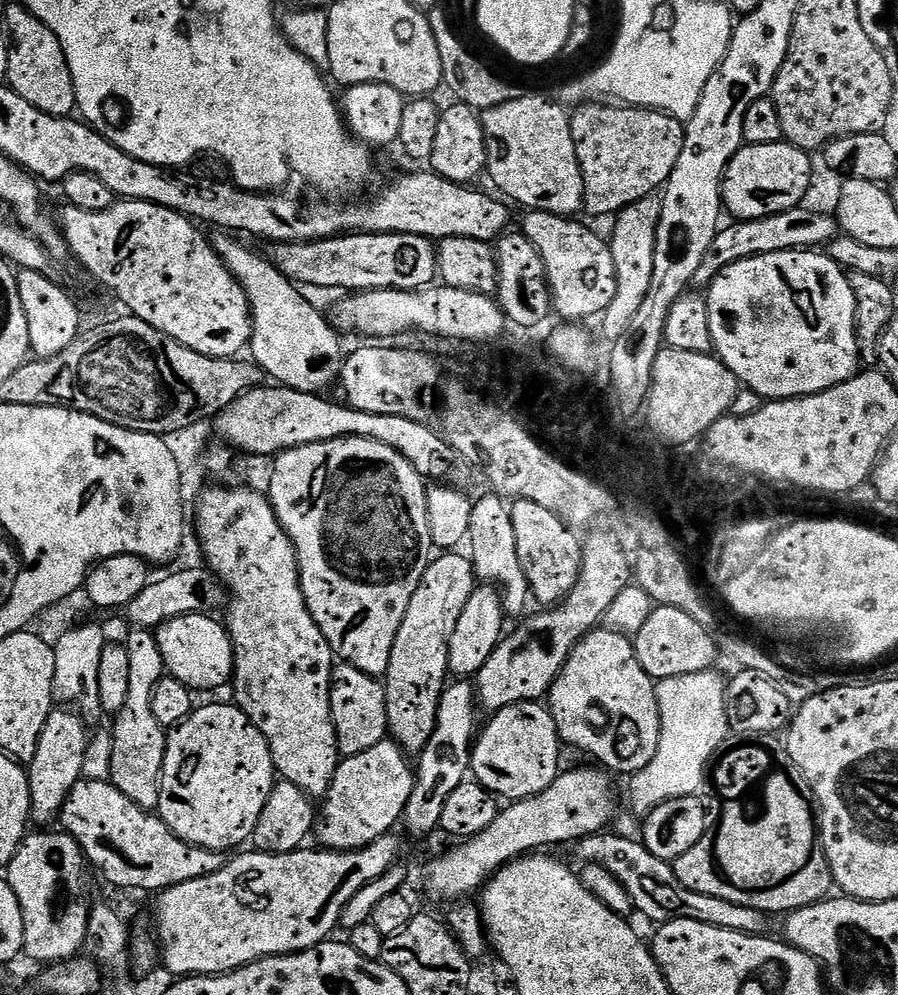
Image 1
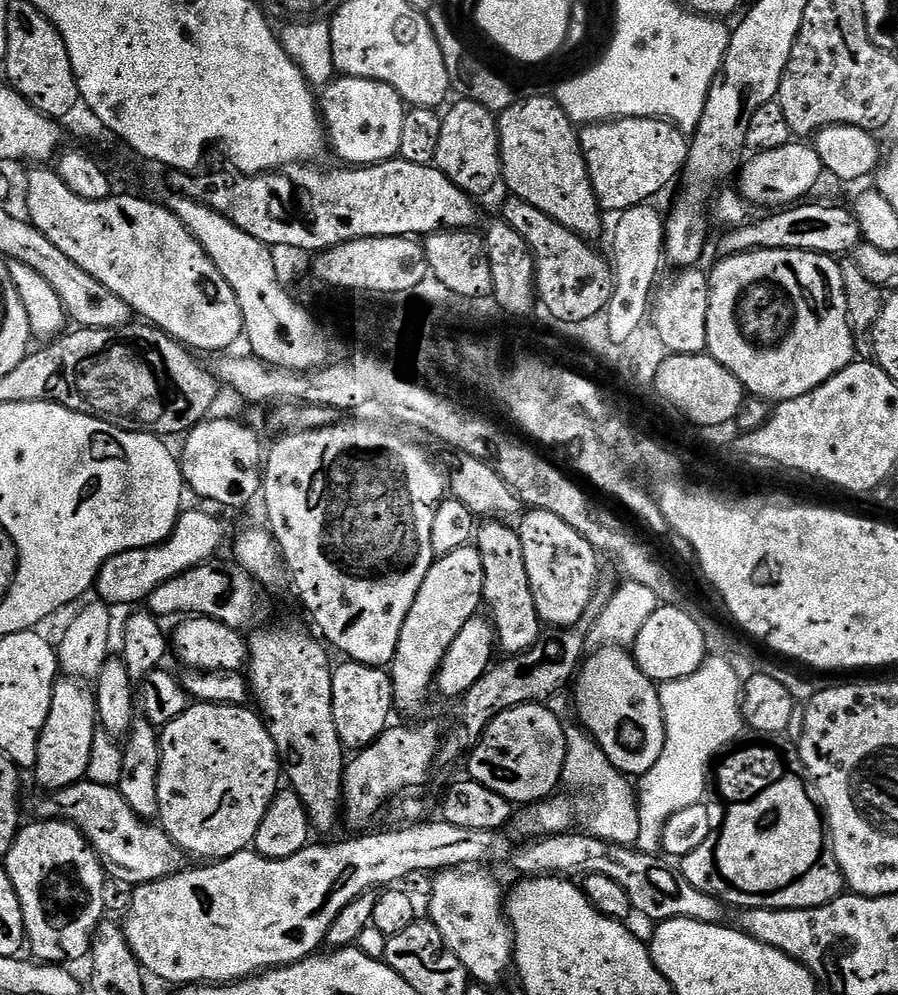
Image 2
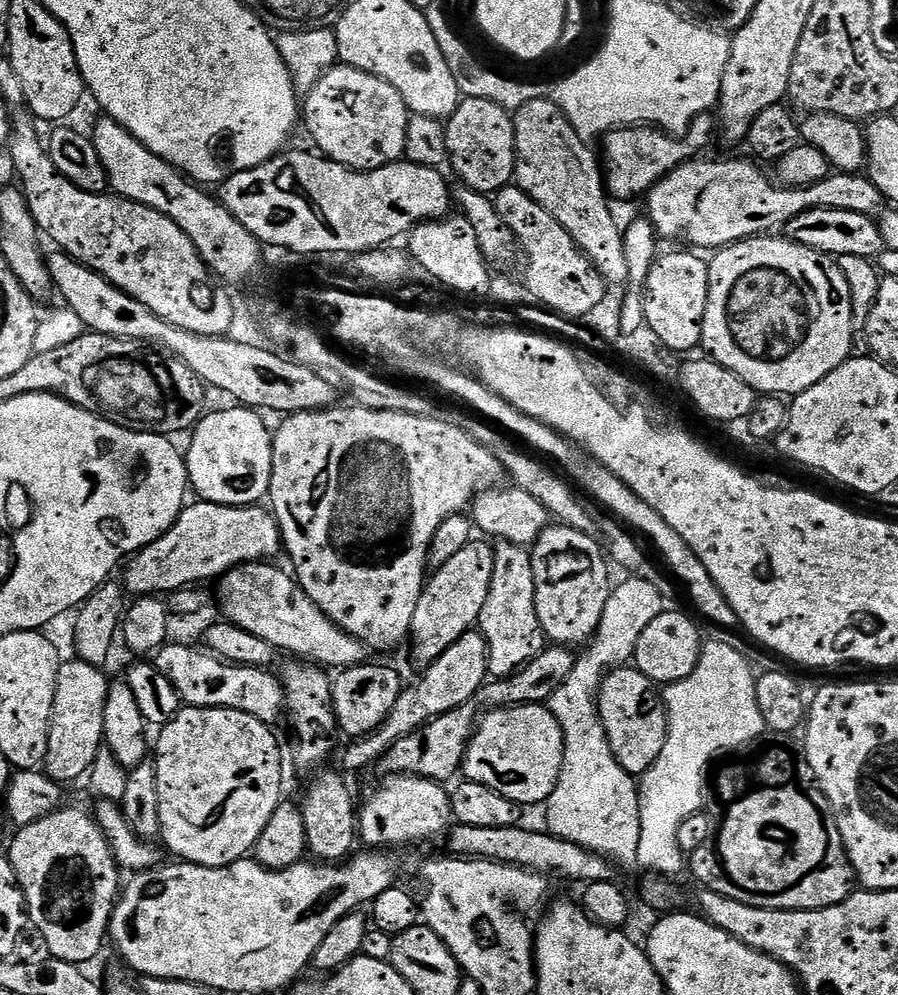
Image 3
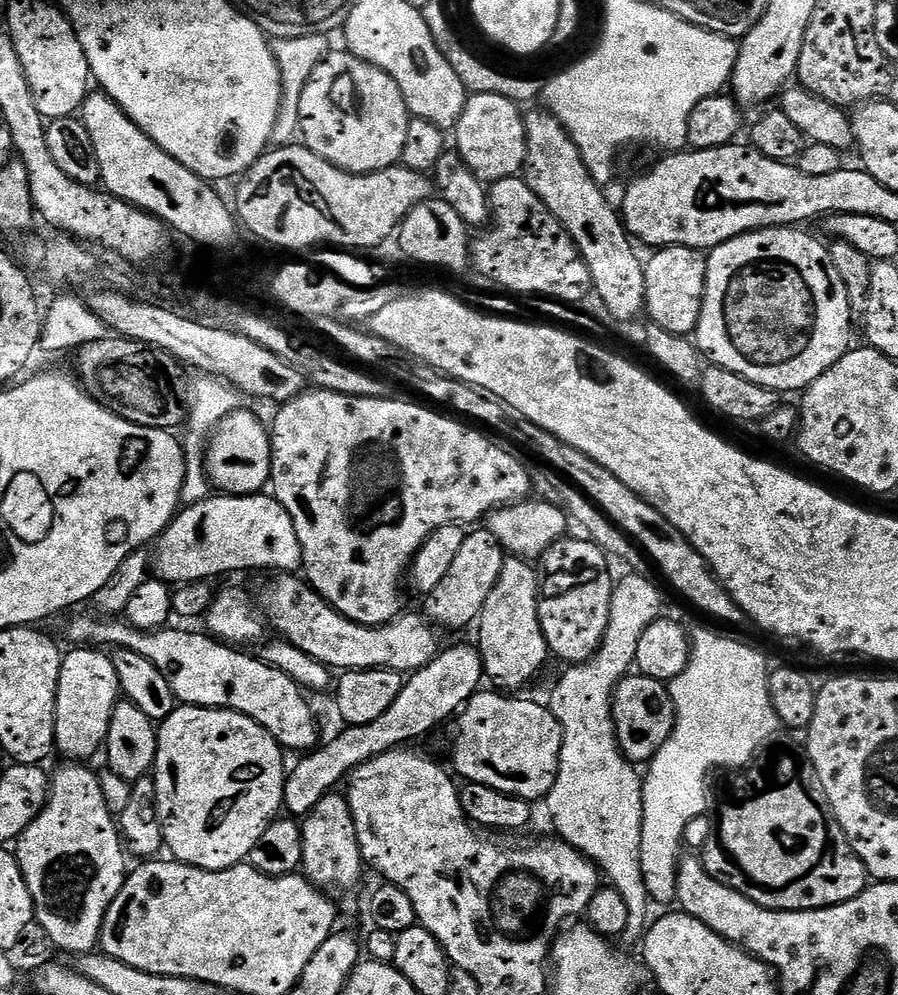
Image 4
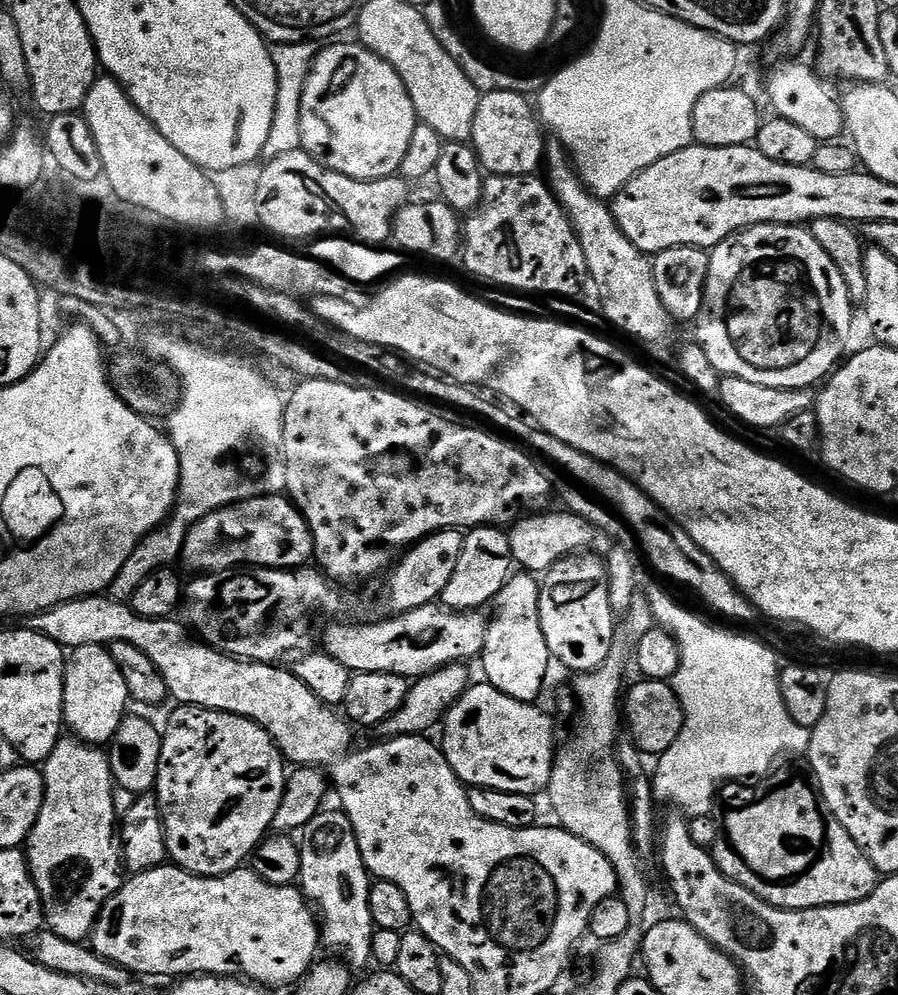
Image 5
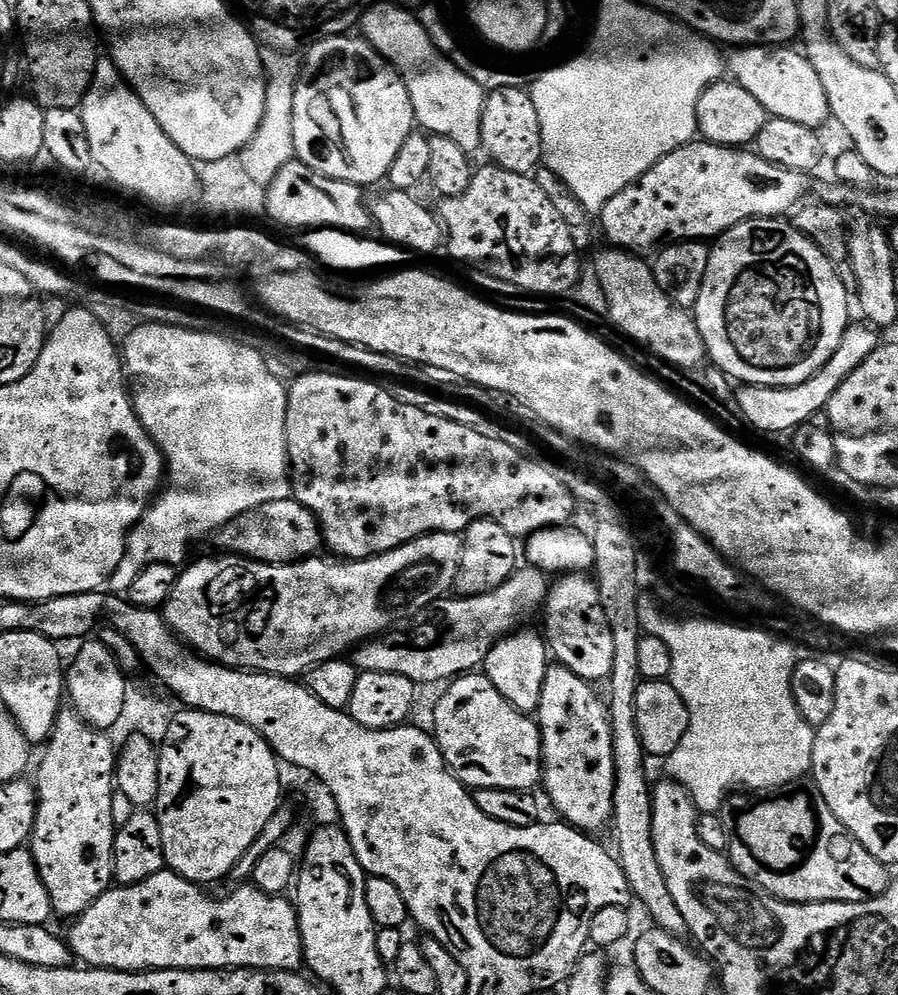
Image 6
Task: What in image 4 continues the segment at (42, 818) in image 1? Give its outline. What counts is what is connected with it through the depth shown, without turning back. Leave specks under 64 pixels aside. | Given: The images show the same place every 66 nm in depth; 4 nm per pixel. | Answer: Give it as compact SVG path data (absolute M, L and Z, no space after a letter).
M76 646L71 649L73 652L65 651L60 661L60 673L58 674L58 694L56 695L56 747L57 753L61 752L68 762L88 762L88 759L95 754L96 751L105 747L108 739L108 731L110 730L110 720L114 718L114 710L118 701L121 699L120 683L118 682L118 670L116 669L116 661L111 655L107 656L107 651L101 650L96 646Z

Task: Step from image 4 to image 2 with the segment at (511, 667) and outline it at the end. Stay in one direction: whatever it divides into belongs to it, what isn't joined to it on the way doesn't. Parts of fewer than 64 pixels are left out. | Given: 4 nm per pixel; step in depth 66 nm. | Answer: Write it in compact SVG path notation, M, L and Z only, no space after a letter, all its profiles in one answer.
M485 519L474 533L474 547L482 554L484 571L484 604L490 623L495 629L499 651L508 656L518 656L542 640L542 621L536 613L530 577L526 572L522 539L511 523Z

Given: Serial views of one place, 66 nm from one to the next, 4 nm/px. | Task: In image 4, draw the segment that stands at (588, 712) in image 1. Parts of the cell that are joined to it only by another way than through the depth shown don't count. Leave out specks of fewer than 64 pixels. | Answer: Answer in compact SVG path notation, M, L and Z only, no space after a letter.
M629 674L612 693L612 717L616 720L616 737L620 751L633 765L650 762L662 750L676 725L676 711L668 684L649 676Z

